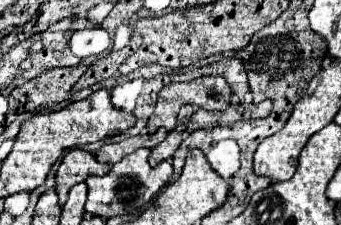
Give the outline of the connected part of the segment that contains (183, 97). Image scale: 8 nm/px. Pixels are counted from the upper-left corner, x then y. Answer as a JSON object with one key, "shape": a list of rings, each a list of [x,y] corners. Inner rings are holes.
{"shape":[[[202,76],[188,84],[164,86],[158,94],[158,104],[148,120],[148,130],[154,134],[158,128],[174,130],[180,106],[194,104],[206,110],[226,110],[230,106],[232,90],[222,76]]]}

